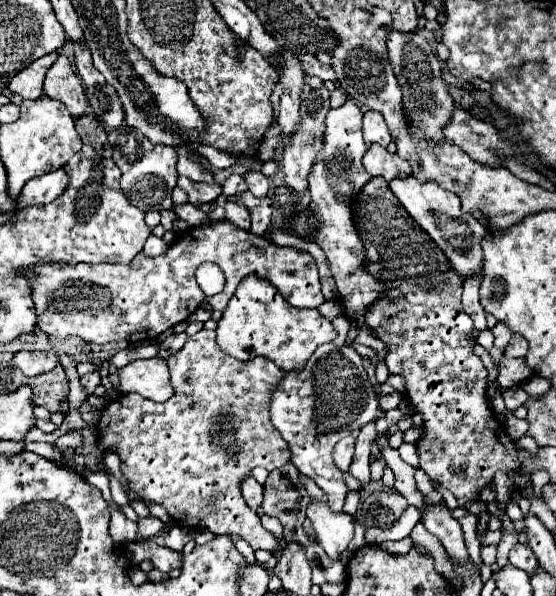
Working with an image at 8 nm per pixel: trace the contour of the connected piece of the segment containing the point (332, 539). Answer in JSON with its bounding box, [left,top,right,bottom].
[308,500,354,558]

